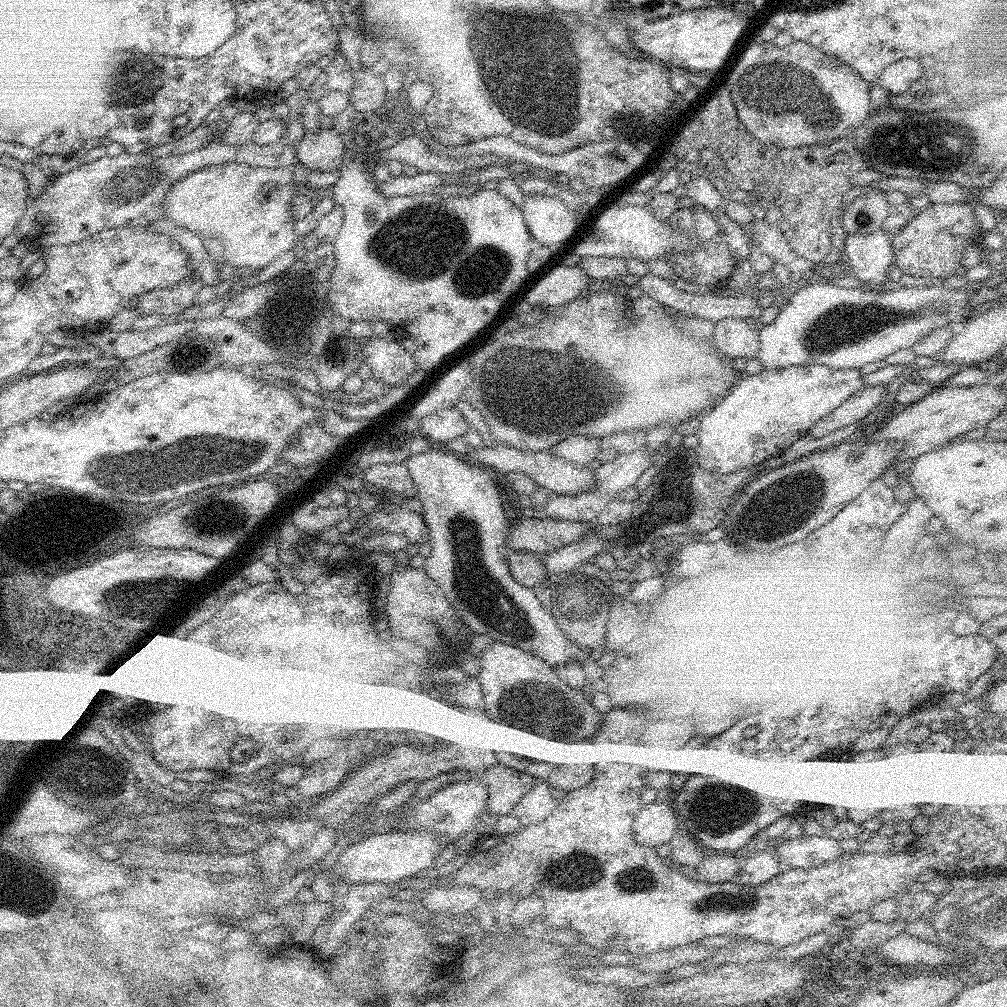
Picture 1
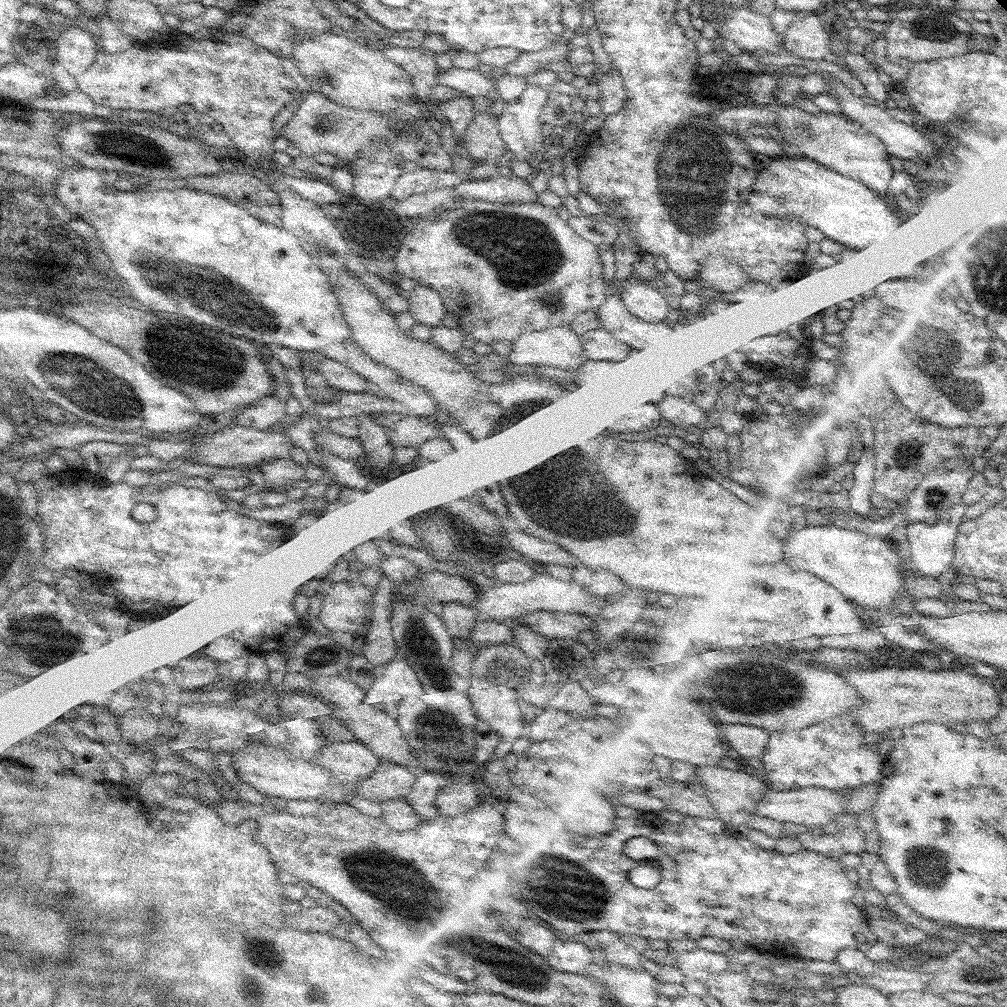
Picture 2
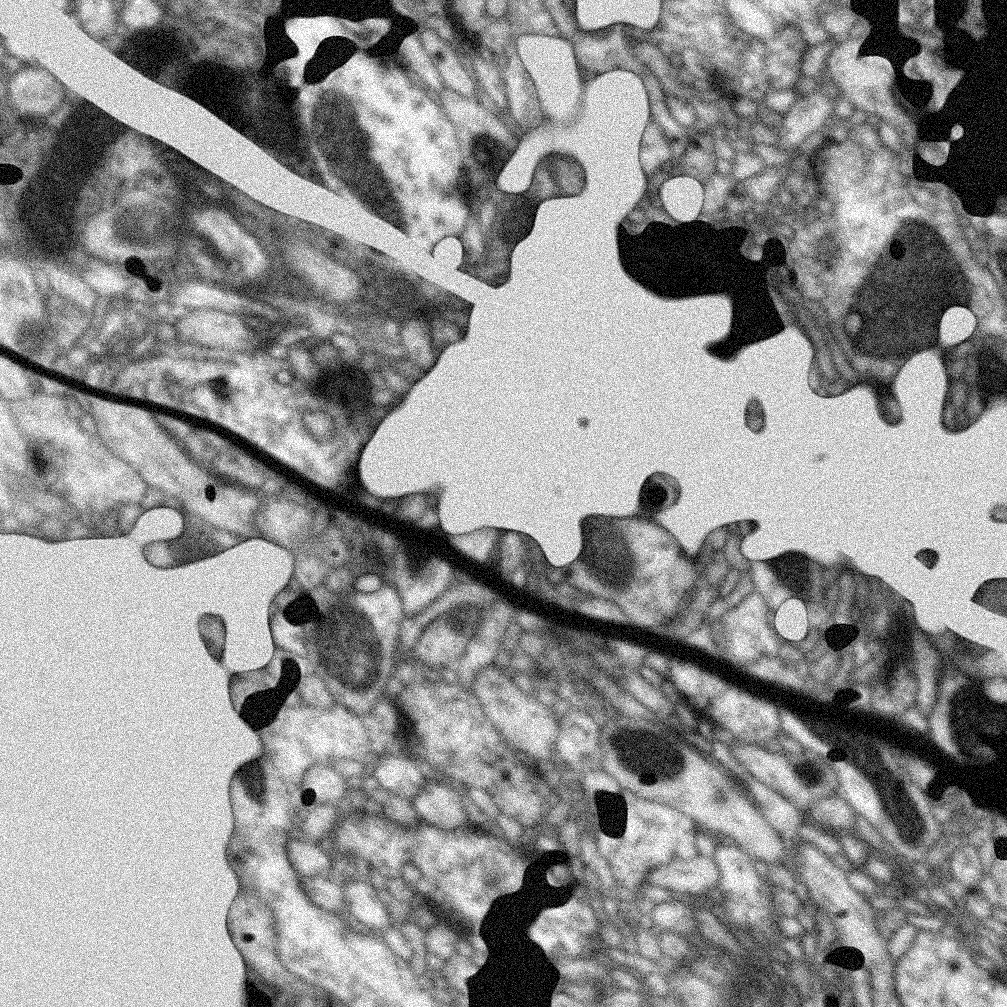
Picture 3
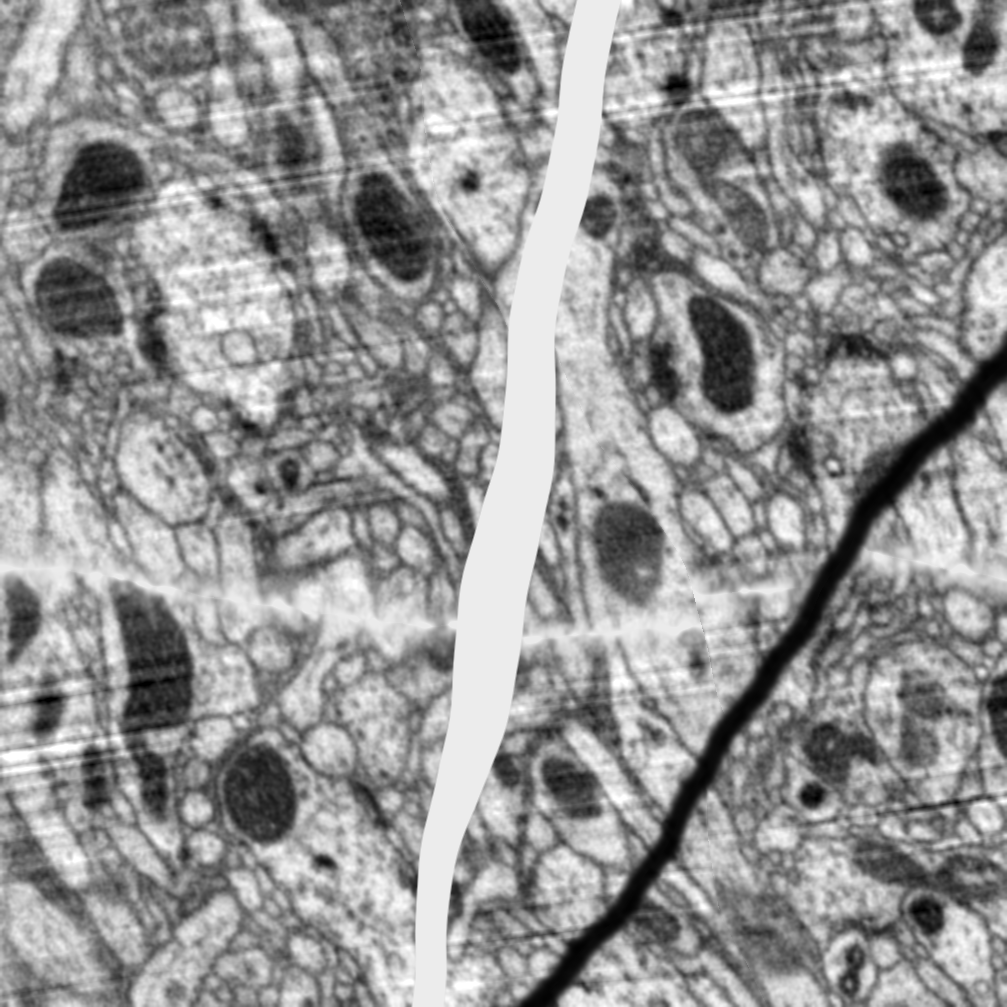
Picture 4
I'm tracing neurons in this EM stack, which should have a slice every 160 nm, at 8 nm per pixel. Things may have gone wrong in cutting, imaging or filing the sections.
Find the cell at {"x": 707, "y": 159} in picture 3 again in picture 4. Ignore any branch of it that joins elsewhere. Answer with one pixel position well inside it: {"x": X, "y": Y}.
{"x": 782, "y": 274}

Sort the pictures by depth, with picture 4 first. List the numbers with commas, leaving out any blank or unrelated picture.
4, 2, 1, 3

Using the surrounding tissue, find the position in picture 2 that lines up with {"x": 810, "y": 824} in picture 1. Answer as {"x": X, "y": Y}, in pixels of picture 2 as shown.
{"x": 642, "y": 942}

